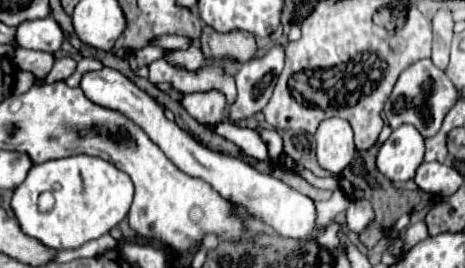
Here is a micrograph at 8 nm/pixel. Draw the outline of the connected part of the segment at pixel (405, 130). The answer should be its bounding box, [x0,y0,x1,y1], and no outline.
[376,125,424,181]

